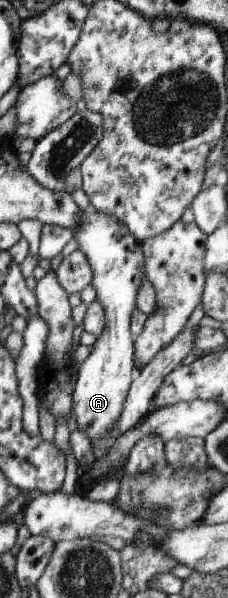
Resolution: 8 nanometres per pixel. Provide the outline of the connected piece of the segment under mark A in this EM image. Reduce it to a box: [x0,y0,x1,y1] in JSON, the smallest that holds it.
[72,209,145,442]

